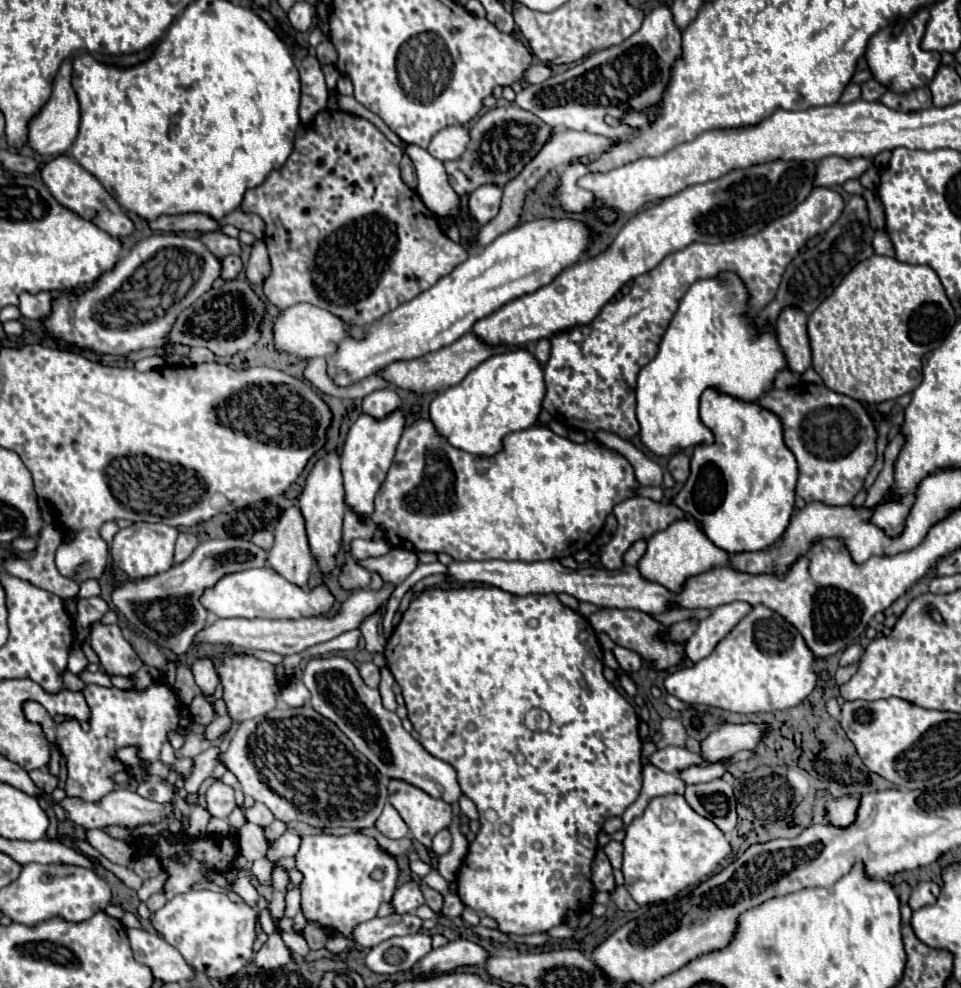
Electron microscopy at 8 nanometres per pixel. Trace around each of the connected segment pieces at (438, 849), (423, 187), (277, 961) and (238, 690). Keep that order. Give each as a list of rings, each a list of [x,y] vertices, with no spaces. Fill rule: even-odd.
[[[439,831],[439,835],[435,835],[435,839],[433,839],[433,851],[437,855],[445,855],[445,853],[449,853],[449,849],[451,849],[449,831]]]
[[[405,145],[403,151],[411,157],[417,175],[419,175],[419,185],[417,193],[423,199],[423,203],[433,211],[437,217],[461,217],[461,199],[459,195],[451,189],[447,181],[447,173],[443,163],[439,159],[431,157],[425,149],[421,147],[411,147]]]
[[[279,931],[269,935],[267,943],[255,953],[255,959],[253,963],[263,969],[263,971],[273,971],[273,969],[279,969],[283,965],[287,965],[291,959],[289,959],[289,949],[285,947],[283,939],[279,937]]]
[[[221,653],[221,663],[217,665],[217,677],[219,685],[223,689],[223,703],[227,709],[227,715],[231,723],[241,723],[259,715],[265,715],[267,711],[275,709],[279,693],[281,693],[281,681],[277,677],[275,665],[261,661],[249,653]]]

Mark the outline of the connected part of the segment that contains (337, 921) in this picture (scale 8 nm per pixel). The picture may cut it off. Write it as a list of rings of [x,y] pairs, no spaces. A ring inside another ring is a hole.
[[[303,835],[301,847],[295,855],[295,867],[303,873],[299,889],[305,919],[347,939],[351,939],[357,925],[377,917],[379,905],[393,899],[399,881],[397,859],[387,855],[381,845],[367,835]],[[377,867],[385,869],[381,881],[371,879],[371,873]]]

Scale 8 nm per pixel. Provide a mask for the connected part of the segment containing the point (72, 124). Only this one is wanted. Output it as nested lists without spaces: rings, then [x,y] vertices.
[[[69,57],[61,63],[59,73],[55,75],[51,99],[43,105],[39,115],[35,119],[31,119],[31,123],[29,123],[29,147],[33,147],[41,155],[65,153],[77,137],[77,131],[79,131],[79,103],[77,103],[77,95],[71,87],[71,75],[73,75],[73,59]]]

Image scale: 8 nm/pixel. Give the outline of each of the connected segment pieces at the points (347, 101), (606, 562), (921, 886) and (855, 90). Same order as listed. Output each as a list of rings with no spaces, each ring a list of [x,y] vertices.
[[[338,95],[337,103],[339,105],[339,110],[348,112],[350,114],[363,117],[371,121],[384,135],[396,146],[400,147],[403,142],[385,125],[383,120],[378,116],[369,111],[361,103],[359,103],[354,96]]]
[[[635,497],[635,499],[627,499],[623,503],[619,503],[619,507],[615,507],[615,517],[617,517],[617,533],[611,537],[611,541],[607,545],[603,545],[599,549],[599,561],[603,563],[605,569],[613,571],[615,567],[623,567],[623,555],[627,553],[627,549],[643,539],[643,541],[649,541],[655,533],[667,529],[667,525],[679,521],[679,519],[685,519],[685,511],[681,511],[677,505],[665,505],[665,503],[657,503],[657,501],[651,501],[651,499],[645,499],[645,497]]]
[[[917,883],[911,891],[911,899],[909,905],[913,911],[925,907],[925,905],[933,905],[939,897],[939,885],[935,883]]]
[[[849,83],[849,87],[845,87],[839,103],[851,103],[851,101],[855,101],[855,99],[859,99],[859,97],[861,97],[861,85]]]

